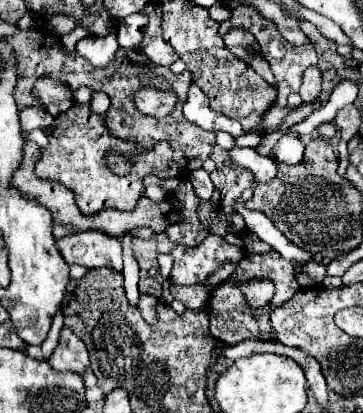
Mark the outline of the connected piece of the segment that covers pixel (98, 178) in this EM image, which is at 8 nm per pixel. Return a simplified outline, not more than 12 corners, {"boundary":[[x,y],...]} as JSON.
{"boundary":[[88,103],[58,115],[36,175],[74,191],[84,215],[134,209],[146,175],[180,177],[166,141],[132,171],[104,159],[136,147]]}

